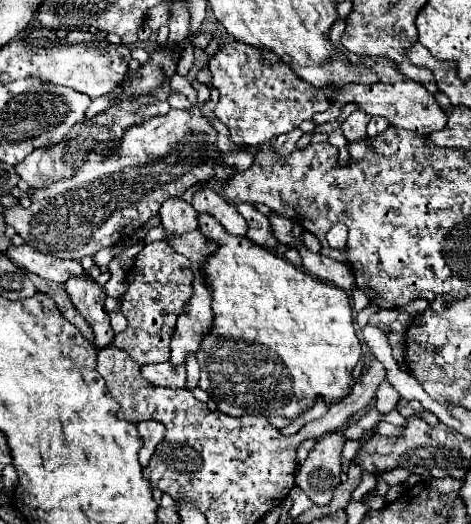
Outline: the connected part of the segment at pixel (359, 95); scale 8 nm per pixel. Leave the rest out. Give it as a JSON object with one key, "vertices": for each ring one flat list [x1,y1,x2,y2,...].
{"vertices":[[380,59,378,63,370,63,368,65,376,75,378,75,378,83,372,85,354,85,348,83,342,89,336,91,336,99,330,103,330,109,326,113,318,113,312,117,314,123,326,123,326,121,336,121,344,109,344,105,354,103,356,109,366,111,368,115,380,115,386,117,390,121,392,127,398,129,408,129,414,131,416,135,428,135,432,131,440,131,446,125,446,115,440,109,440,105,436,103,436,99,424,89,424,85,408,79,406,75,402,75,398,71,398,67,394,65,394,61,390,59]]}

